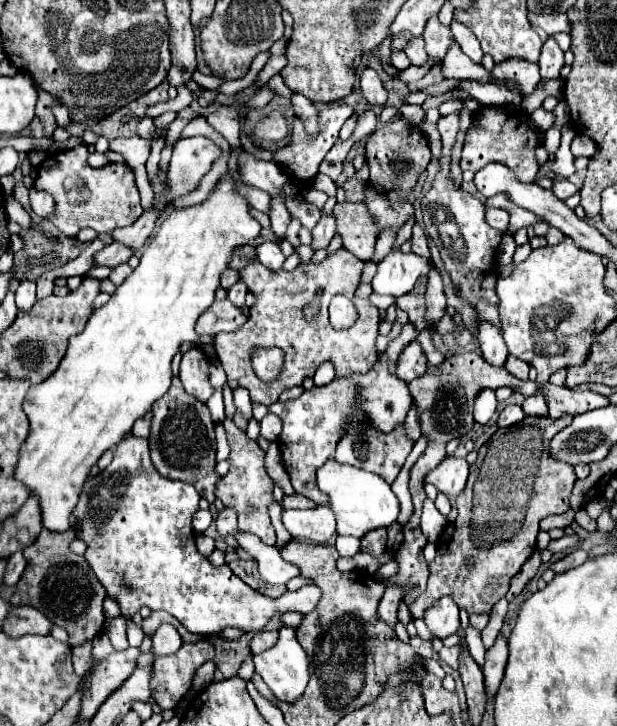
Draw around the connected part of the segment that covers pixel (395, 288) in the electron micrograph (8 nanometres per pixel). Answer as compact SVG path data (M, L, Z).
M401 248L391 250L379 264L377 274L371 282L373 290L379 294L393 294L395 298L409 292L419 276L427 276L431 270L431 260L421 258L413 252L401 252Z

